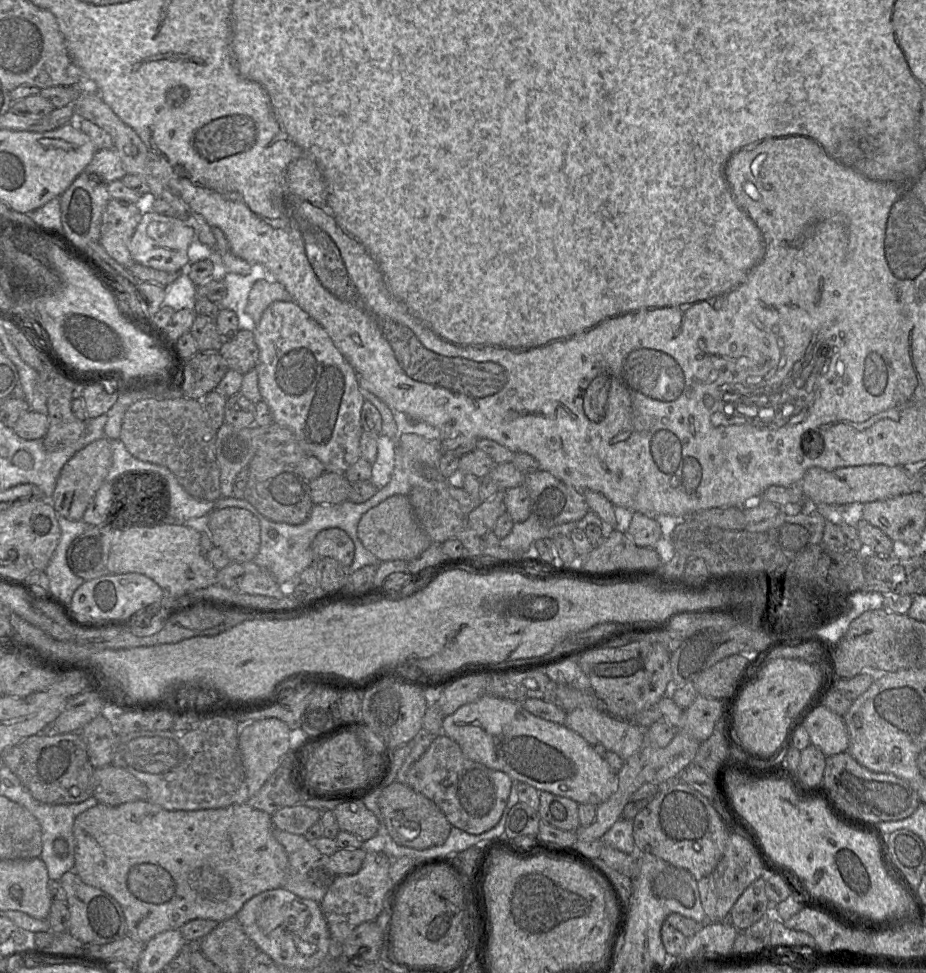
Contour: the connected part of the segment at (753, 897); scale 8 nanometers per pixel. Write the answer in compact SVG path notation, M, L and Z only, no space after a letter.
M764 875L752 882L730 910L733 926L742 931L757 922L767 910Z

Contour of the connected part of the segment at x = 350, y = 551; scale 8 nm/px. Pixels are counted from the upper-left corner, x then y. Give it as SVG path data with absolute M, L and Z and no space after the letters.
M326 528L320 531L312 542L314 564L317 559L330 557L348 568L354 557L354 543L340 528Z

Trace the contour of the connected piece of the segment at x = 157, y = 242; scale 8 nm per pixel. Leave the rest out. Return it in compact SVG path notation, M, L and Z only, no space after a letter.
M154 211L143 214L129 241L129 251L134 262L157 270L175 272L188 268L188 248L195 240L195 231L177 217L160 215Z

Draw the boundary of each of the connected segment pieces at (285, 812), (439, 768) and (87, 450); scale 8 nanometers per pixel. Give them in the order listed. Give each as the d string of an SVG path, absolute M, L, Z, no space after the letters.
M305 805L283 807L271 815L274 828L304 835L321 818L321 812Z
M441 733L411 765L406 773L406 784L432 800L452 826L470 834L481 834L499 822L513 780L502 771L470 760L453 739Z
M106 437L93 441L70 458L61 469L50 499L57 514L68 520L81 520L97 490L105 482L111 465L112 450Z

